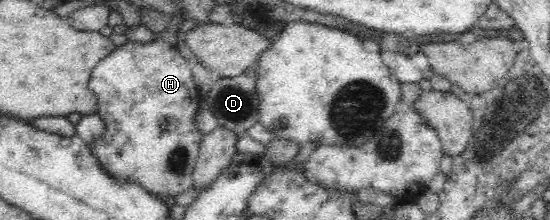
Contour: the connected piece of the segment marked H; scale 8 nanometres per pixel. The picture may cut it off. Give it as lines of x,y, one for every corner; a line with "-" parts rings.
169,38
149,42
128,41
115,46
112,55
104,57
92,71
90,91
98,97
98,115
104,119
106,129
98,139
94,137
88,147
98,164
112,178
136,182
144,190
165,200
182,195
192,188
196,160
200,155
202,134
197,129
196,112
201,100
192,77
188,60

